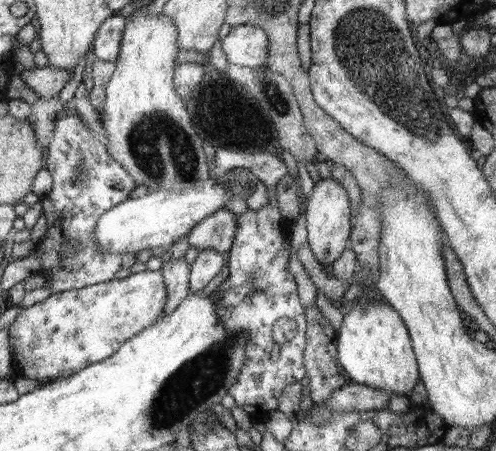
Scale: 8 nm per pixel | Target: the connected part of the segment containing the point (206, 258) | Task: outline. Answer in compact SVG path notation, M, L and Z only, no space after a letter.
M213 249L201 251L190 266L190 289L191 292L202 290L223 270L226 263L226 255L217 253Z

